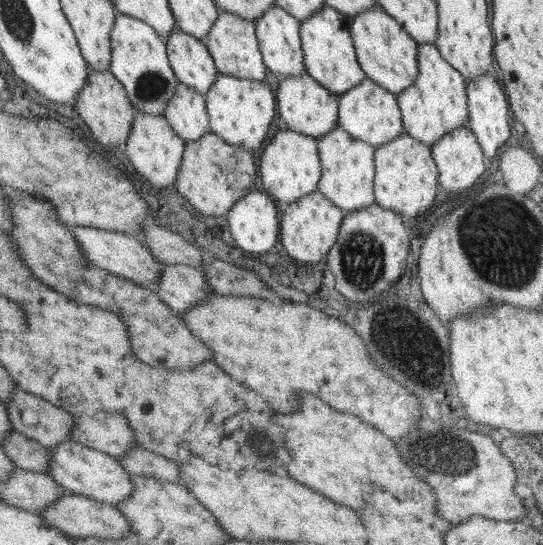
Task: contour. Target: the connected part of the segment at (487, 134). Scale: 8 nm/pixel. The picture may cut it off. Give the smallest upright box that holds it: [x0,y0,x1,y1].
[467,74,509,165]

